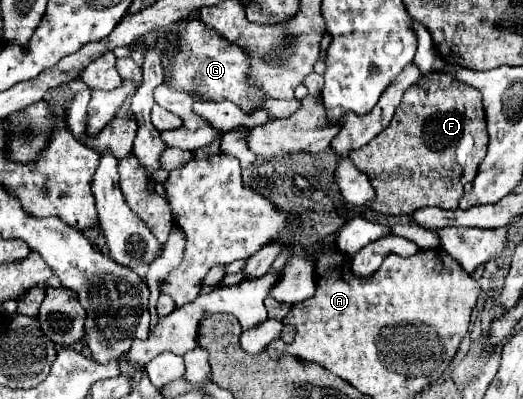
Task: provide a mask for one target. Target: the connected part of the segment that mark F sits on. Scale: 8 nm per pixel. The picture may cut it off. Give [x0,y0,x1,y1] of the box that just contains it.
[349,72,487,216]

